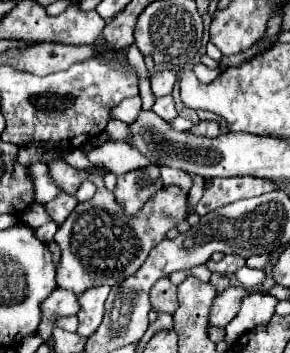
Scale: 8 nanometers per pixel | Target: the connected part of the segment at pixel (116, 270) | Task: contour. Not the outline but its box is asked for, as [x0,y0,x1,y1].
[56,180,188,294]

